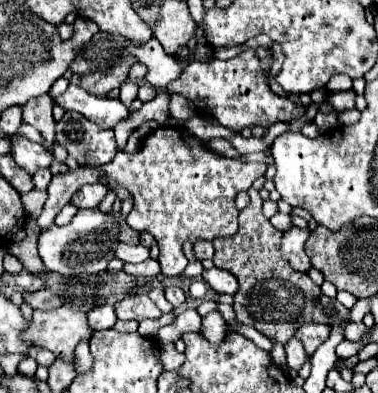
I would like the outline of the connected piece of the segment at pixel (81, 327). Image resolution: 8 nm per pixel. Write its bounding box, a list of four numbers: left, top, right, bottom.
[22,305,92,363]

